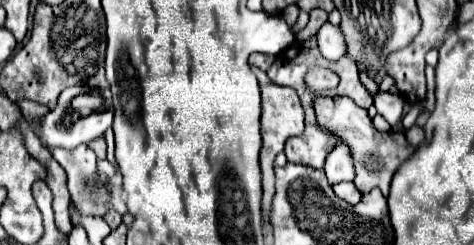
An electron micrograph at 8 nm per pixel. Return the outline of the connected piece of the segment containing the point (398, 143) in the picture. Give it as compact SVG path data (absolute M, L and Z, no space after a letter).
M347 96L313 98L313 108L317 114L317 124L323 130L329 130L331 134L335 134L339 140L343 140L343 144L349 146L353 162L355 162L355 180L353 182L355 182L357 190L361 194L367 194L369 190L379 188L385 196L389 196L389 184L391 184L395 170L415 152L415 148L411 144L407 144L405 136L397 134L397 132L389 132L389 134L379 132L373 126L367 110L357 106Z

